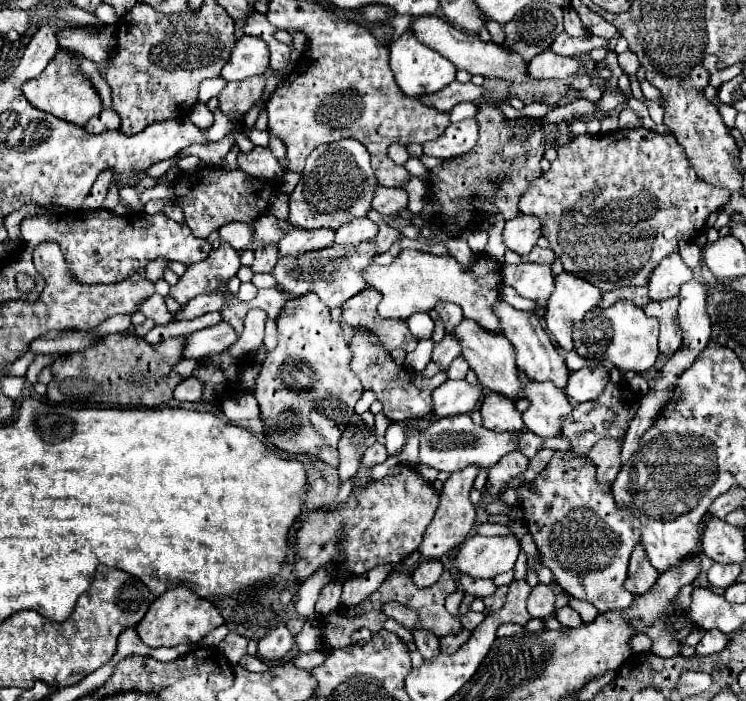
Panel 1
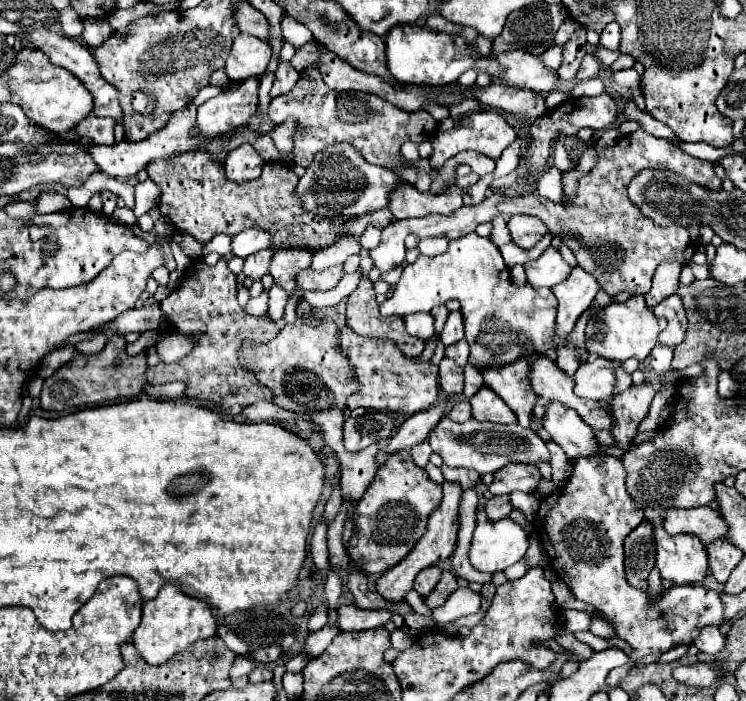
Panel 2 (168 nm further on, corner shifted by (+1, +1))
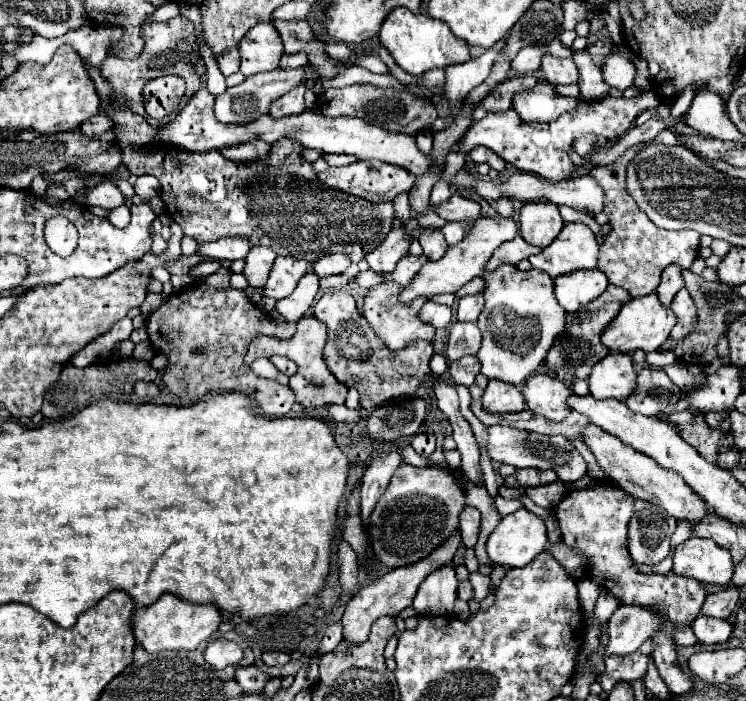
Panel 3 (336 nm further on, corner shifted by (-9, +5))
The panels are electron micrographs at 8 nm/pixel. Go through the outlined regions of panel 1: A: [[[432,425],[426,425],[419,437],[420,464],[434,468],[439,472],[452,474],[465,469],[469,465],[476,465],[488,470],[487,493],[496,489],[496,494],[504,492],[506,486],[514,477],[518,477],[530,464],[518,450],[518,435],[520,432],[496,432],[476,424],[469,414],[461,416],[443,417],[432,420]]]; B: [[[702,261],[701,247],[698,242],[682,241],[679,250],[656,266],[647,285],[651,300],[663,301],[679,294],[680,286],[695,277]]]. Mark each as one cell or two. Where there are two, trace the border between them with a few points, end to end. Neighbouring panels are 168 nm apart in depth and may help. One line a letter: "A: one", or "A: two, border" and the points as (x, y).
A: two, border (517, 450), (507, 452), (487, 469)
B: two, border (676, 252), (683, 262), (695, 271)

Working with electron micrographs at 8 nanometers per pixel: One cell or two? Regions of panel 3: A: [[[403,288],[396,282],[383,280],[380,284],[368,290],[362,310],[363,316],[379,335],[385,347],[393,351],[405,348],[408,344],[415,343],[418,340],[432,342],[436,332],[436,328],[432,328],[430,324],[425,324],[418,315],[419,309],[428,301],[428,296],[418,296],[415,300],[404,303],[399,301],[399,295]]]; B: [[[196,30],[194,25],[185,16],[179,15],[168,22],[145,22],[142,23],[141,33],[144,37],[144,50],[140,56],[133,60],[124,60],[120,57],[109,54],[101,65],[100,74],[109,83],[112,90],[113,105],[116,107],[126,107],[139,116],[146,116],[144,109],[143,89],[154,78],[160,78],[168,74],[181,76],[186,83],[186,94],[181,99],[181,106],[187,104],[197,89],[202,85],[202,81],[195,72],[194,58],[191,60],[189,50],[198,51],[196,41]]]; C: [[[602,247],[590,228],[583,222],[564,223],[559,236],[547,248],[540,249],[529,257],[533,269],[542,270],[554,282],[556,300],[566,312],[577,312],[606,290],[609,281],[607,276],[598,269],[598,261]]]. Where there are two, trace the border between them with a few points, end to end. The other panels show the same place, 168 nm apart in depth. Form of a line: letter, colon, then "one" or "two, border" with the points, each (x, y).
A: one
B: one
C: two, border (597, 267), (575, 269), (553, 279)

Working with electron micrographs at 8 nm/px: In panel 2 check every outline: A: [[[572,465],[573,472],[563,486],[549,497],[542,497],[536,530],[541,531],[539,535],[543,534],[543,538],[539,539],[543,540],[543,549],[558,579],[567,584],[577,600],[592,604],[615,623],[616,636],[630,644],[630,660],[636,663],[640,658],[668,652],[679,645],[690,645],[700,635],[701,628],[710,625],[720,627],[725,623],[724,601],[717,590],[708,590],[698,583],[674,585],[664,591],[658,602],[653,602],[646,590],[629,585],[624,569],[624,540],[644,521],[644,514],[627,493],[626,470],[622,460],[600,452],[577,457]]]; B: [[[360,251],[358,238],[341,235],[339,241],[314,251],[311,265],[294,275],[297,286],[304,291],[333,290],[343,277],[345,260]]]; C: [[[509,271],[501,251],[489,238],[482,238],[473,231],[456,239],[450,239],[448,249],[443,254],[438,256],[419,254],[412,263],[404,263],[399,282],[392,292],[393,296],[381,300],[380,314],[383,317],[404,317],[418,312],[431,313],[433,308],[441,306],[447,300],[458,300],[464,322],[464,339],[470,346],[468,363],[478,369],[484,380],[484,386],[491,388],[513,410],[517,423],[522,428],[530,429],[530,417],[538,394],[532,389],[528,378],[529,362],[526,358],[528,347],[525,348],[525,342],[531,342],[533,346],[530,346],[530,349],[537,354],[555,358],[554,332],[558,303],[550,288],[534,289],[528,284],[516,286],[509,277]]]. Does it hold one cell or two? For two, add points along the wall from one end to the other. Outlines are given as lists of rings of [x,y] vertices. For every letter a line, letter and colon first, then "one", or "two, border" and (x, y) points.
A: one
B: two, border (343, 264), (336, 263), (322, 269), (315, 269), (311, 265)
C: two, border (525, 357), (517, 357), (511, 362), (500, 365), (493, 363), (481, 366), (478, 369)

